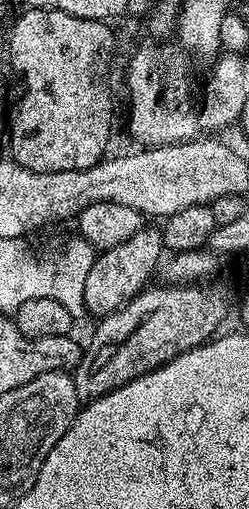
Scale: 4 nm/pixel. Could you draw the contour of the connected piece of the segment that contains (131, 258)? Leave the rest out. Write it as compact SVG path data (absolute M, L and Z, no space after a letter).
M159 226L141 227L134 237L122 241L113 247L105 247L93 258L90 271L82 278L84 285L84 311L87 314L103 317L114 313L124 303L128 303L135 295L139 295L149 282L148 274L159 268L165 254L164 236Z

